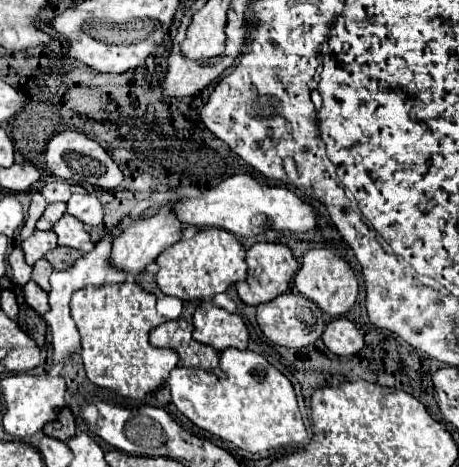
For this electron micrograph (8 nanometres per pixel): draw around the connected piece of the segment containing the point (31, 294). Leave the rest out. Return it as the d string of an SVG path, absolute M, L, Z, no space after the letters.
M28 282L24 286L24 298L26 298L26 304L34 308L38 314L48 312L48 296L40 286L36 286L36 282Z

